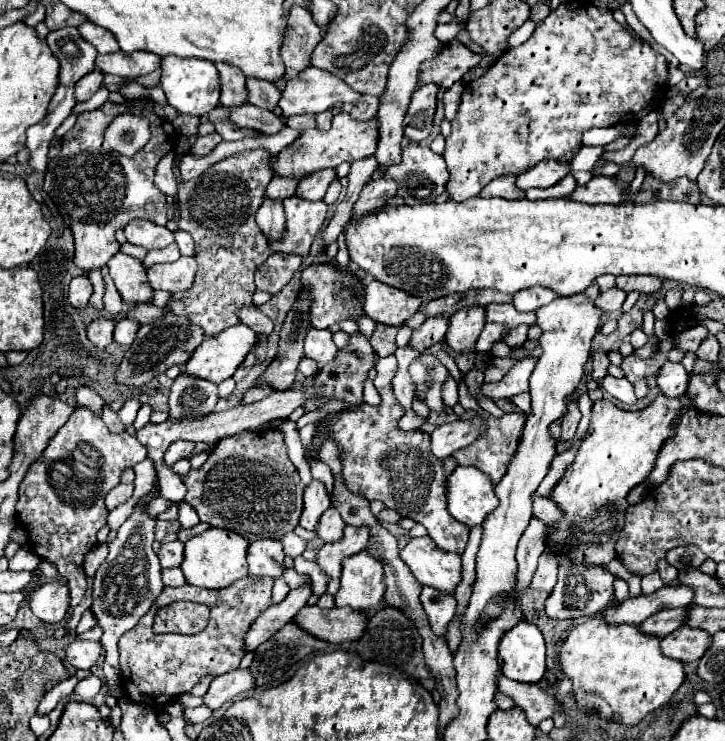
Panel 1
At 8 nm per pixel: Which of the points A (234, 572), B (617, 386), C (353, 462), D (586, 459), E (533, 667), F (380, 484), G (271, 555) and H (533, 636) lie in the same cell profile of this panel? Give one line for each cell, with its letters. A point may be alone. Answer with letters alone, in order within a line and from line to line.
A
B
C F
D
E H
G

